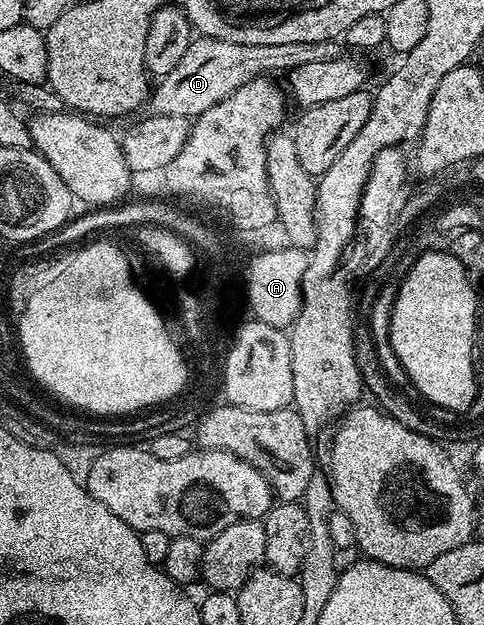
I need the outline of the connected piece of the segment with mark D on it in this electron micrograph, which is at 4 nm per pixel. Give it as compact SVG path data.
M197 36L192 39L189 50L181 58L180 65L162 77L151 98L150 111L154 115L174 114L178 117L200 116L210 106L232 96L245 82L261 75L283 73L305 66L306 63L333 62L347 54L342 41L295 42L280 46L246 46L245 43L213 39L212 36Z

